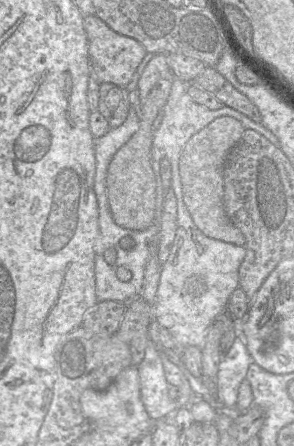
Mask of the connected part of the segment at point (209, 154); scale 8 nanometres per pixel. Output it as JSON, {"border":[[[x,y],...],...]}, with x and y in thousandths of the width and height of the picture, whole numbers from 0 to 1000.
{"border":[[[782,260],[741,262],[639,314],[609,354],[622,448],[660,502],[704,531],[806,552],[833,552],[837,536],[827,522],[786,498],[762,466],[759,374],[772,345],[816,314],[830,291],[830,283],[806,267]]]}

